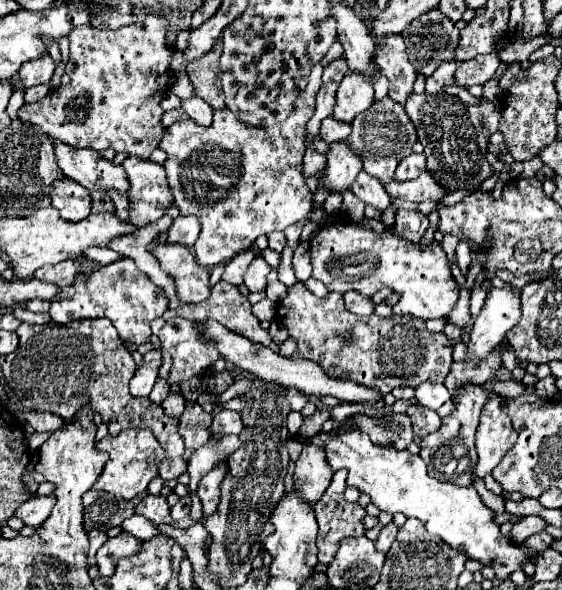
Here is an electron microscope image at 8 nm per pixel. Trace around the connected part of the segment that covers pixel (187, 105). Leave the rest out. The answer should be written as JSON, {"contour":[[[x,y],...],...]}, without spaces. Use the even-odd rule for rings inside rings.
{"contour":[[[190,97],[190,99],[182,99],[182,109],[188,113],[188,117],[192,121],[196,121],[198,125],[210,125],[212,123],[212,107],[202,101],[200,97]]]}

